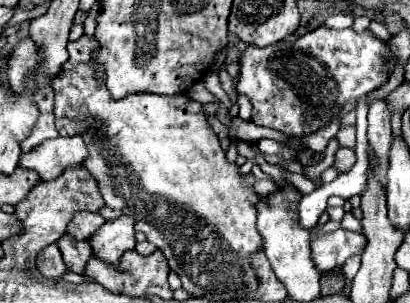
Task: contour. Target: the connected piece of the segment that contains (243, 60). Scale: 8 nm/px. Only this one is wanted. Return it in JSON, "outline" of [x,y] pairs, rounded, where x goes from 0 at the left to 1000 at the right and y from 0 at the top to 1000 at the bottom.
{"outline":[[[776,89],[722,135],[683,135],[659,155],[615,155],[605,149],[595,175],[585,175],[585,254],[576,300],[585,314],[600,314],[615,340],[615,406],[659,419],[673,432],[698,439],[702,452],[737,452],[756,446],[805,399],[824,386],[844,333],[873,327],[922,287],[932,287],[946,267],[941,248],[941,215],[932,195],[932,175],[941,168],[937,135],[907,122],[898,102],[888,109],[863,109],[863,96],[800,96],[800,89]]]}

